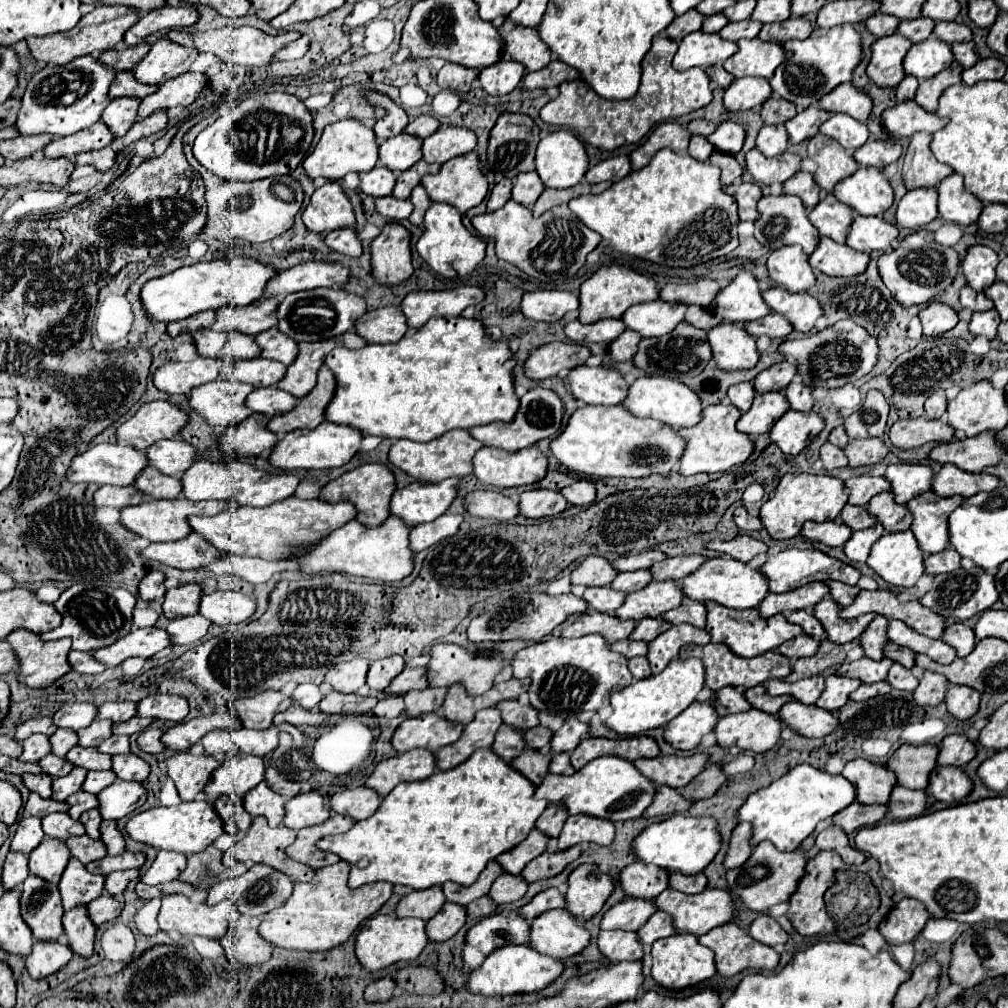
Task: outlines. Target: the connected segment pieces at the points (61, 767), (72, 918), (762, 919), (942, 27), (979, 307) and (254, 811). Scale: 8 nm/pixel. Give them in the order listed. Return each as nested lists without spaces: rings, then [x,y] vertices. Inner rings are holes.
[[[55,753],[45,755],[45,757],[39,761],[39,765],[41,765],[43,773],[47,773],[47,775],[51,775],[51,777],[63,777],[63,775],[67,775],[67,773],[73,769],[73,765],[69,765],[69,761],[67,761],[65,757],[57,757]]]
[[[77,905],[77,909],[67,911],[63,915],[63,927],[69,947],[79,955],[89,957],[93,953],[93,939],[97,927],[93,925],[93,921],[89,921],[87,905]]]
[[[763,913],[759,915],[747,929],[747,933],[759,941],[759,943],[765,943],[765,945],[771,945],[775,947],[777,943],[785,943],[789,939],[789,935],[781,929],[781,925],[769,915],[769,913]]]
[[[939,21],[933,29],[933,35],[945,43],[955,43],[955,41],[971,41],[971,29],[967,25],[961,25],[957,21]]]
[[[967,287],[961,289],[959,301],[963,307],[967,307],[971,311],[987,311],[993,307],[993,301],[989,301],[983,293],[975,293],[973,289],[967,289]]]
[[[259,783],[255,789],[251,789],[245,795],[243,805],[245,805],[247,813],[251,813],[253,817],[265,815],[269,821],[269,827],[281,825],[281,821],[285,817],[285,799],[281,795],[273,793],[273,789],[269,789],[269,785],[265,785],[265,783]]]

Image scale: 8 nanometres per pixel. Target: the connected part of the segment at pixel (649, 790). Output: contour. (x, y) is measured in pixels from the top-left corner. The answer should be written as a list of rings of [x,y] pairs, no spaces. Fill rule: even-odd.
[[[597,757],[589,761],[583,769],[579,769],[573,775],[555,775],[549,773],[543,783],[535,789],[535,799],[545,799],[549,803],[561,801],[567,805],[569,815],[587,813],[593,817],[603,817],[609,821],[625,821],[625,819],[637,819],[645,813],[647,805],[655,797],[657,783],[649,781],[635,765],[633,761],[625,761],[621,757]]]

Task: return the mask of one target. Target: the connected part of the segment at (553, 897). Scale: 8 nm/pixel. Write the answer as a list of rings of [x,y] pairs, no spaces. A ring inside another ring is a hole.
[[[553,887],[553,889],[547,889],[547,891],[541,891],[539,895],[535,895],[525,907],[521,907],[521,915],[531,921],[535,919],[537,915],[549,911],[549,909],[557,909],[557,907],[563,907],[565,905],[565,897]]]

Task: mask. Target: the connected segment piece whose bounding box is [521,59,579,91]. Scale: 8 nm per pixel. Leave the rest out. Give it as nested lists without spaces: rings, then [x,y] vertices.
[[[553,59],[545,69],[535,71],[535,73],[525,73],[521,87],[531,91],[531,89],[547,89],[547,87],[559,87],[565,81],[577,79],[579,73],[571,69],[569,65],[561,63],[559,59]]]

